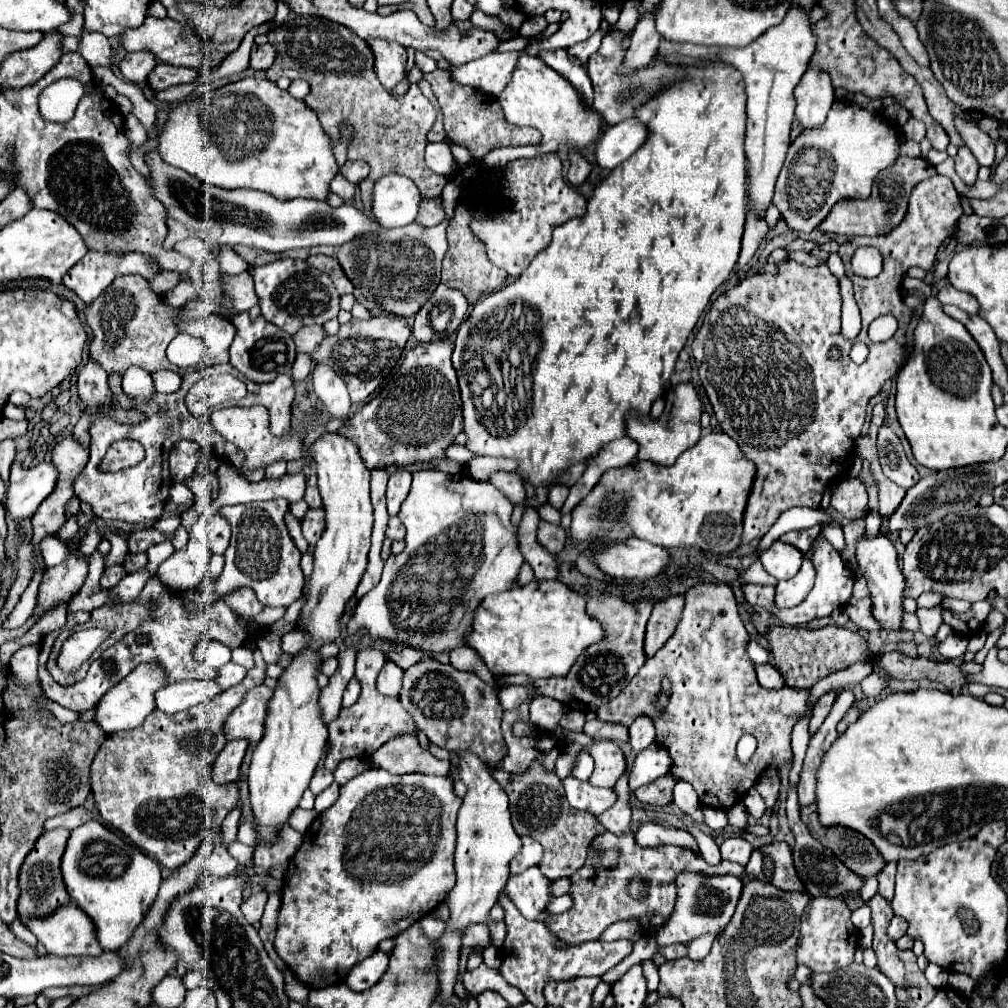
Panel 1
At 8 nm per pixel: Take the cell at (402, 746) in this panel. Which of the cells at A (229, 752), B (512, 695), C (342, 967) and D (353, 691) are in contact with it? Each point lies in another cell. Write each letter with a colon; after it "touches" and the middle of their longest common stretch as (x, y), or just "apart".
A: apart
B: apart
C: touches (408, 773)
D: apart

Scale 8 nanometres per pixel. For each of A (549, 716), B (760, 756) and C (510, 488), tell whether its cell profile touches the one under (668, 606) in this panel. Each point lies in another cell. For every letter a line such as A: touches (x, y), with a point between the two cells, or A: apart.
A: apart
B: touches (675, 629)
C: apart

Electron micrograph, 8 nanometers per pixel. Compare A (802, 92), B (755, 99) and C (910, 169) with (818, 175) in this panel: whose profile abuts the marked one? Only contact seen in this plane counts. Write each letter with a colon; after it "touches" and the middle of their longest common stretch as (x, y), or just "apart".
A: touches (824, 120)
B: touches (779, 171)
C: touches (859, 198)

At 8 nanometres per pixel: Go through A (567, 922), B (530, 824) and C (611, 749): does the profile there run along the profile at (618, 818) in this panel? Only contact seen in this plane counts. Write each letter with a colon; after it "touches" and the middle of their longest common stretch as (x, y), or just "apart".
A: touches (617, 834)
B: touches (600, 823)
C: touches (619, 777)

